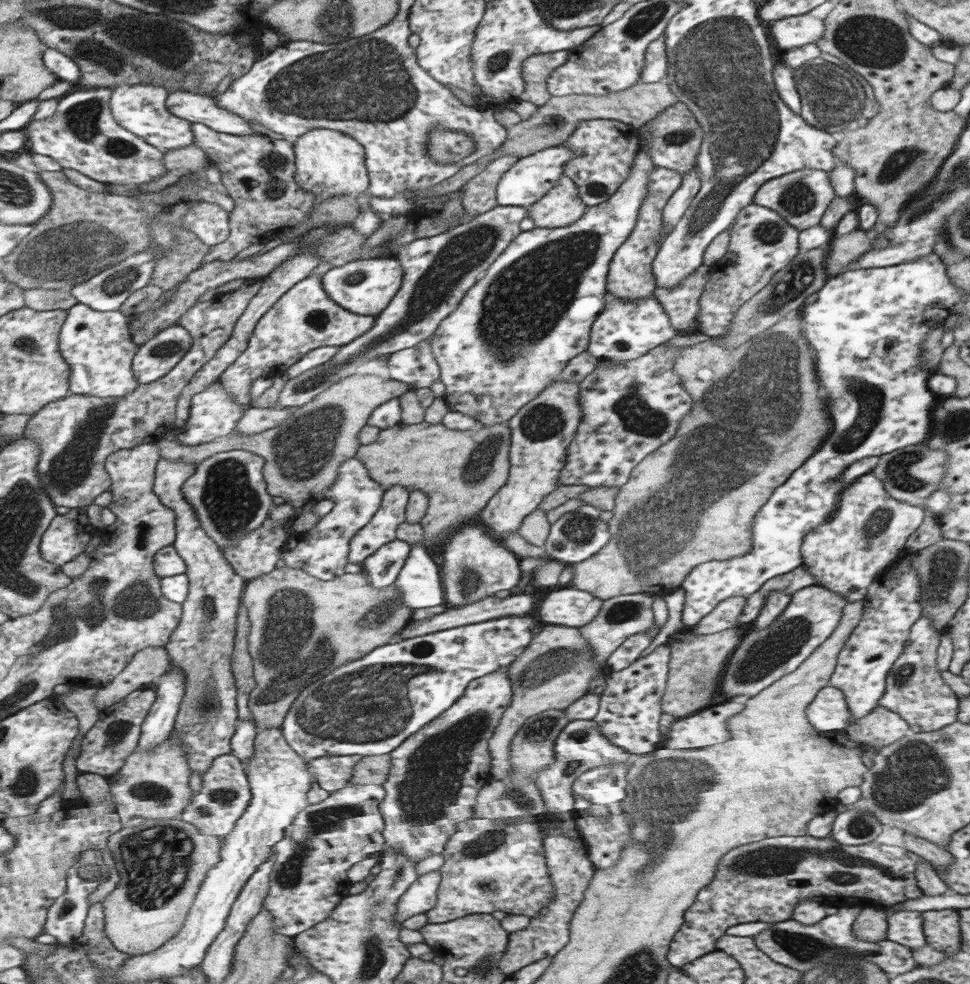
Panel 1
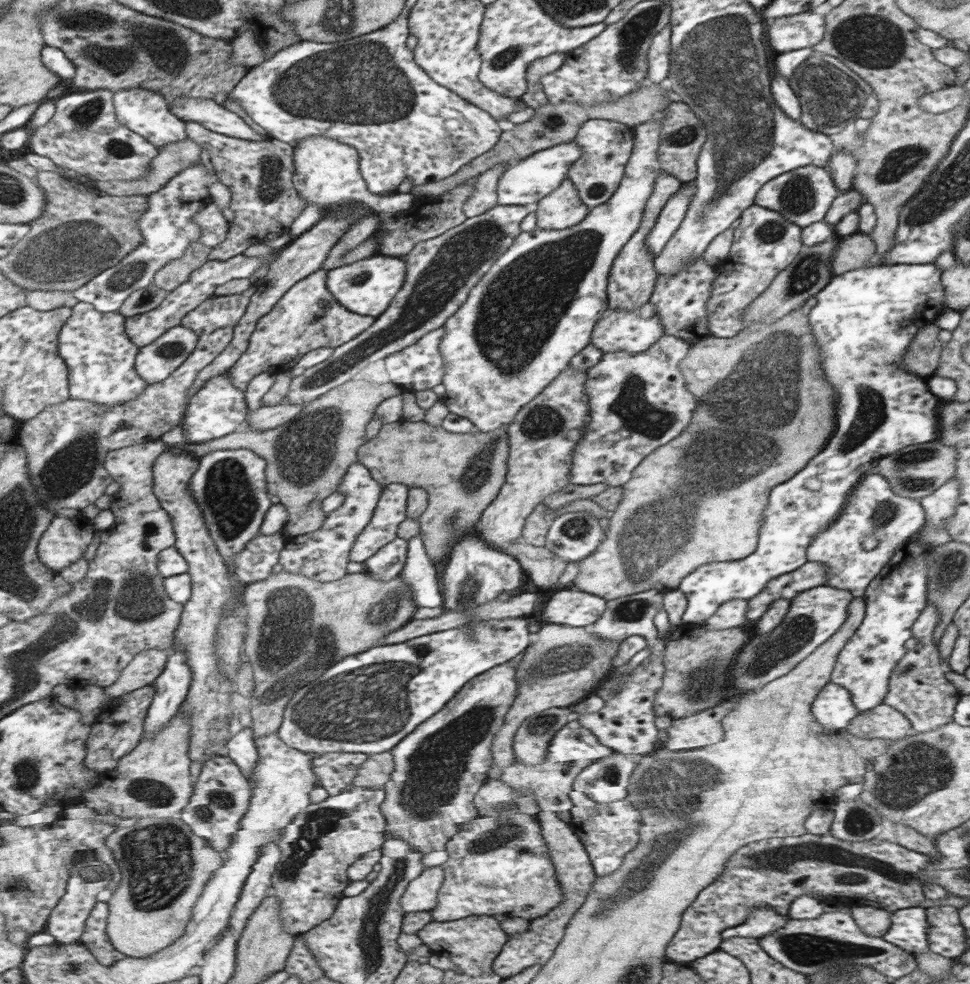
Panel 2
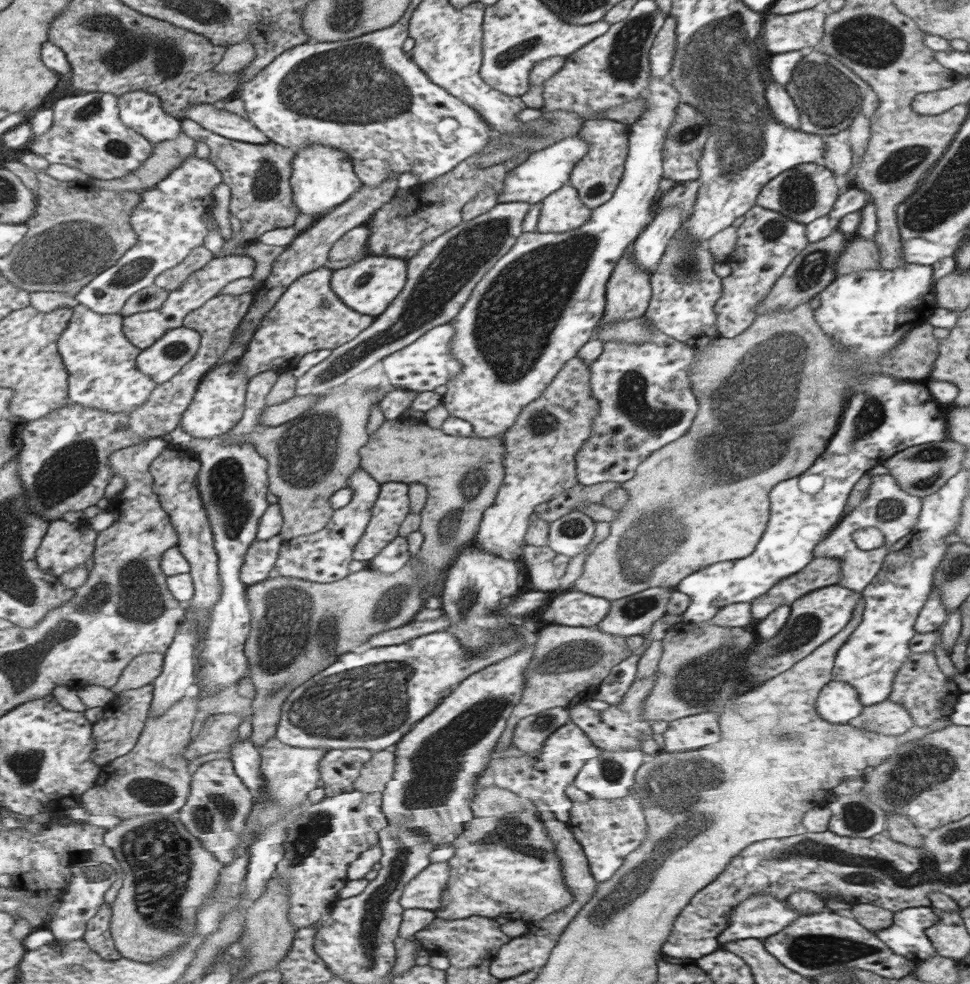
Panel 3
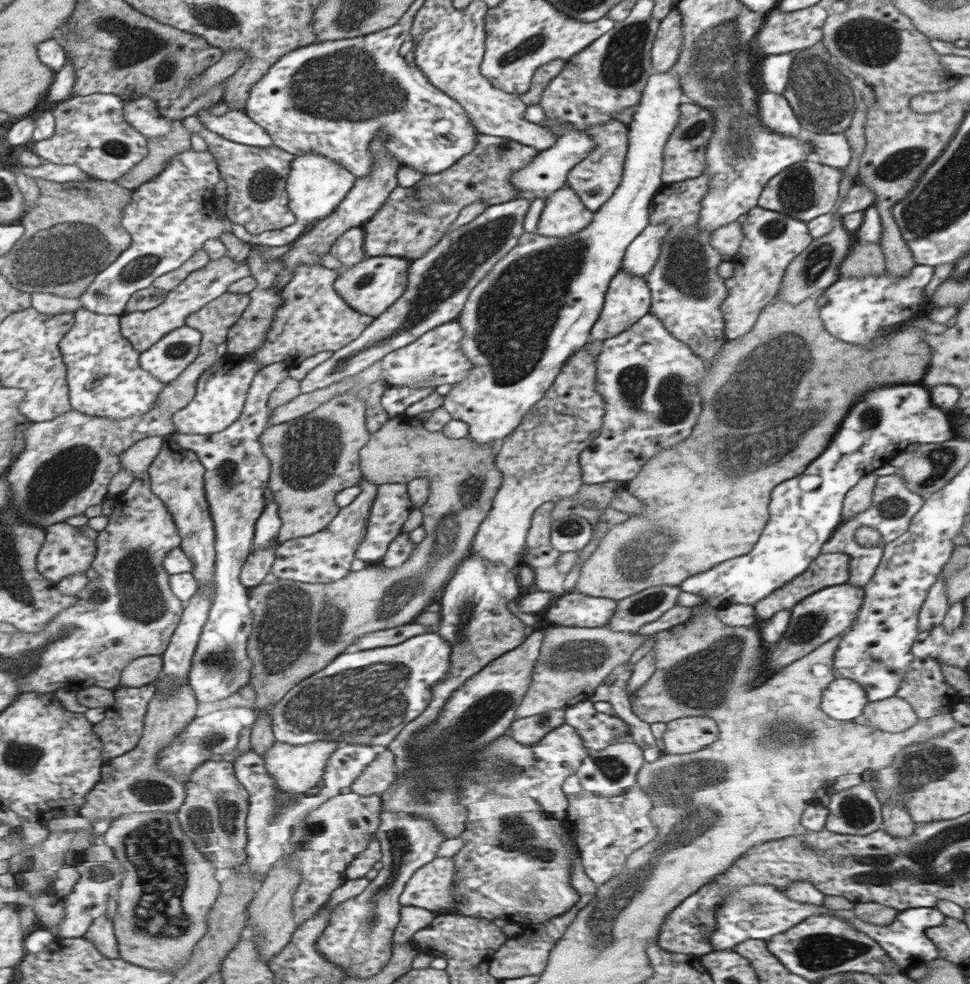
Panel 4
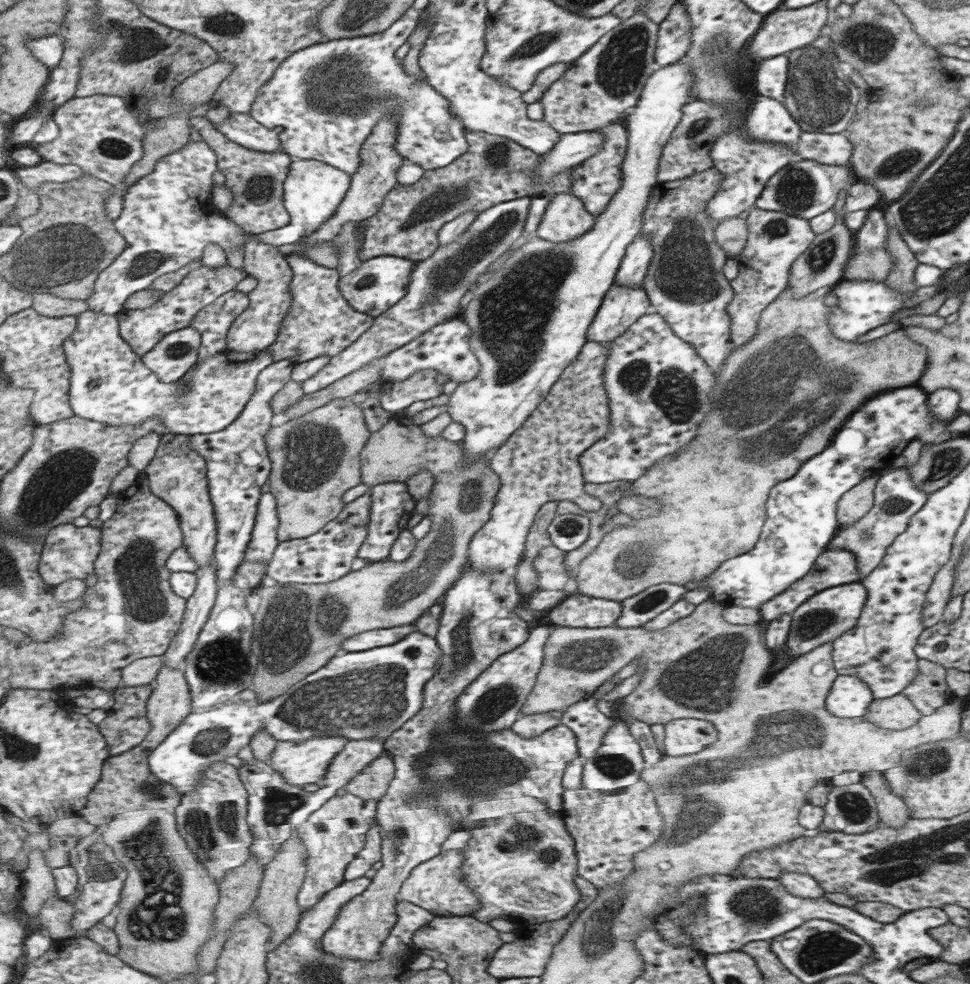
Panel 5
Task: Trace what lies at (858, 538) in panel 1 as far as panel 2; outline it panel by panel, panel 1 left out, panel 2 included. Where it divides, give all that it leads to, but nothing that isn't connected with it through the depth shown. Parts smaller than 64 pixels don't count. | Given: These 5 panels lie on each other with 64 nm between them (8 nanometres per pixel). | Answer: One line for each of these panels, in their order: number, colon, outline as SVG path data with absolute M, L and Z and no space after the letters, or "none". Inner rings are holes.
2: M879 474L863 476L863 480L853 488L847 498L847 506L843 508L841 516L815 540L811 540L811 548L807 552L809 562L823 562L831 570L827 586L843 588L853 594L853 598L861 598L871 582L877 580L877 572L891 562L895 548L903 544L915 530L921 530L919 524L925 524L925 510L919 506L917 498L905 498L891 490L887 480ZM865 534L873 534L879 542L877 548L865 552L859 548L859 538Z

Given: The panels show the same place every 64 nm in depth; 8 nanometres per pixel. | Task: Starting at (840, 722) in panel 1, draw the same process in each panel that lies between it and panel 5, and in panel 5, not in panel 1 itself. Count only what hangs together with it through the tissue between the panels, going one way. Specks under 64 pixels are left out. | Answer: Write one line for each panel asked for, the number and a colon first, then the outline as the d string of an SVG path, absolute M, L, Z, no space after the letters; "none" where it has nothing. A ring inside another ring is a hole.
2: M827 684L819 690L815 702L811 704L811 714L813 718L829 728L847 728L855 716L859 716L859 710L853 704L853 696L849 690L837 684Z
3: M829 682L819 692L815 710L831 724L849 724L861 716L863 702L859 700L855 686L849 686L847 682Z
4: M837 678L821 694L821 708L833 720L857 720L867 706L867 692L859 682Z
5: M837 676L825 698L827 710L839 718L859 718L865 716L871 702L875 700L871 686L861 682L857 676Z

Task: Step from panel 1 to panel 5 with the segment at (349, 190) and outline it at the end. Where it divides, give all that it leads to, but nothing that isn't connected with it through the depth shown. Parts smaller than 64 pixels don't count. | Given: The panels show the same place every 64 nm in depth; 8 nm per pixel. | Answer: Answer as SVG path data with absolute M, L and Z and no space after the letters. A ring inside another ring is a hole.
M295 160L291 166L289 180L285 182L285 206L291 214L291 224L279 230L269 230L257 236L245 234L245 242L267 242L273 246L287 246L287 244L303 244L309 236L319 232L323 224L331 222L331 218L337 216L339 208L343 206L343 200L347 200L347 192L351 190L353 174L329 166L319 160Z

